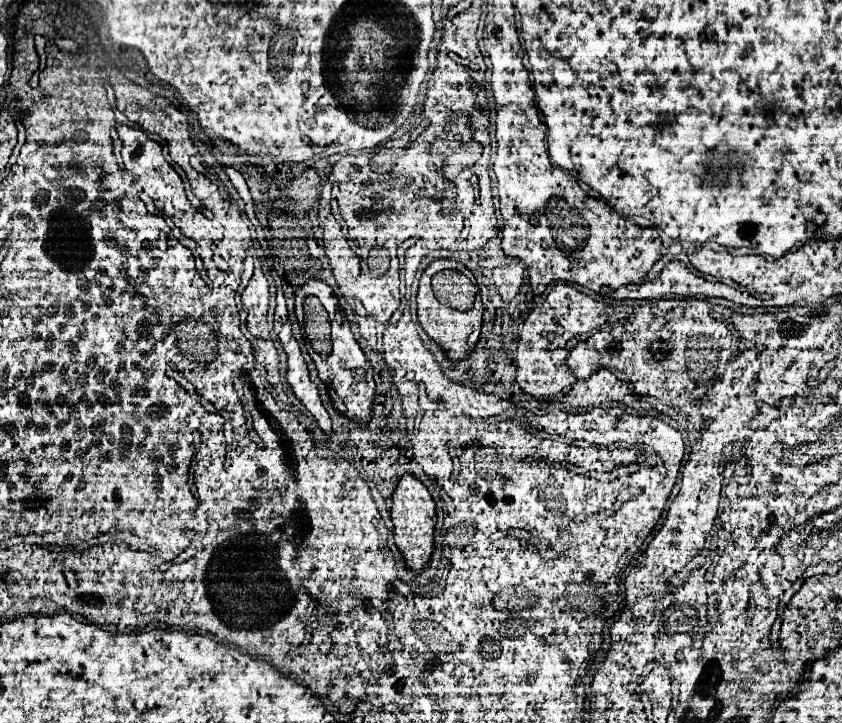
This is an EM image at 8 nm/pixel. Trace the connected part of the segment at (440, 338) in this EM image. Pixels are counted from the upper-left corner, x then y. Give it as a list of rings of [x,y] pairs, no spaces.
[[[446,258],[430,262],[418,286],[418,320],[448,358],[458,360],[458,342],[467,340],[466,349],[474,349],[480,337],[480,331],[474,330],[482,326],[482,300],[478,296],[478,286],[470,280],[470,270],[462,262]]]

